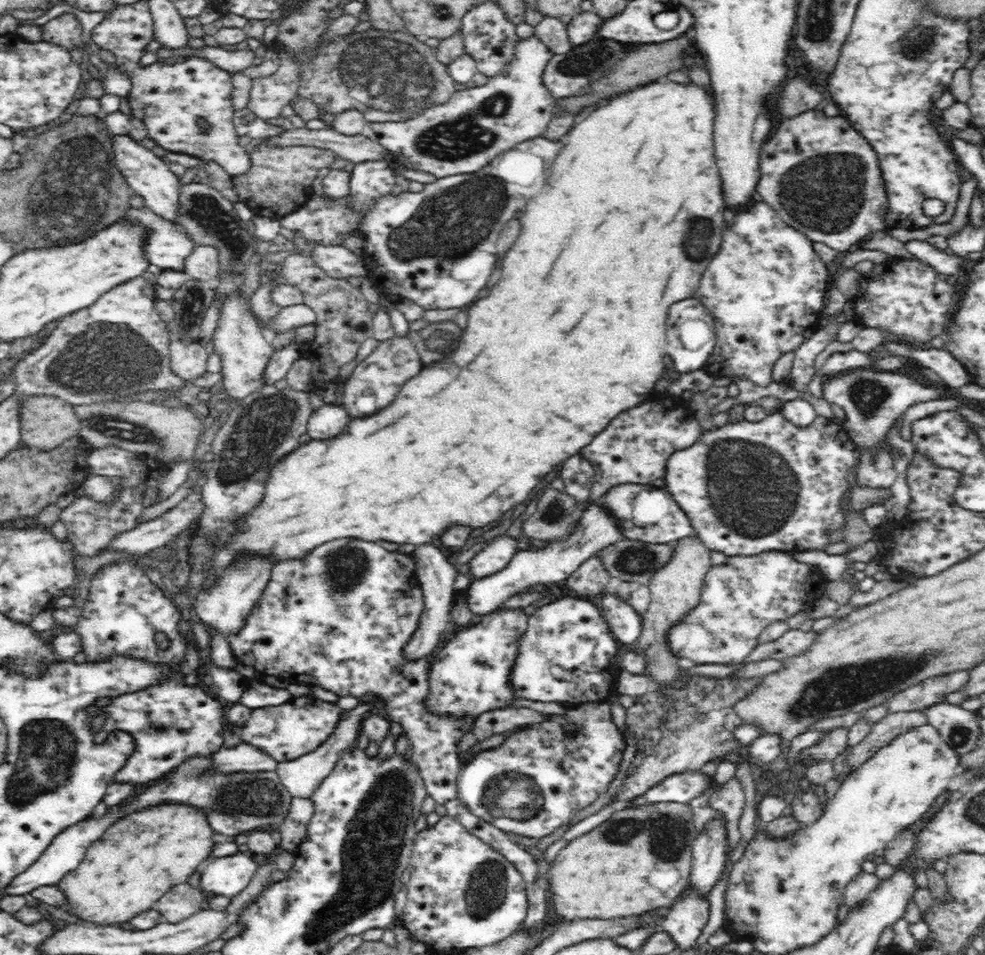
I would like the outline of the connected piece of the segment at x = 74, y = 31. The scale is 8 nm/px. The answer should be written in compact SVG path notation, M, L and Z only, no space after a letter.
M64 12L41 26L42 40L64 48L82 47L82 27L72 12Z

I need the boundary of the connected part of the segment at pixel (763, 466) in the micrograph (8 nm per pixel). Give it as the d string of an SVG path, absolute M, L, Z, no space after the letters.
M780 410L772 414L766 414L765 418L758 422L738 421L728 422L723 426L704 430L704 436L700 437L700 442L696 446L690 446L688 450L678 450L676 454L668 457L667 469L664 478L664 490L668 491L678 506L684 510L689 518L693 530L697 537L706 545L706 548L723 552L732 557L752 556L754 554L767 553L770 551L803 552L804 550L820 551L829 542L842 541L842 526L846 522L844 512L842 512L842 500L846 496L848 486L848 472L856 464L857 450L848 436L848 433L833 418L816 415L814 422L810 426L796 426L792 424Z

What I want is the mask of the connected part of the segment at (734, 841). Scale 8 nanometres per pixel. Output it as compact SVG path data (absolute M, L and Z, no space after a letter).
M735 777L714 788L710 794L710 806L723 815L728 826L728 858L732 856L741 842L739 819L743 813L742 809L746 806L744 802L746 802L746 796L744 796L742 784Z

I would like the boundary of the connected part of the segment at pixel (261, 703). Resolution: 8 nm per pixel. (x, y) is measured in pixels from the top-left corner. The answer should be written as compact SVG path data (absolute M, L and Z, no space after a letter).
M244 679L243 688L245 690L240 702L242 702L243 706L248 706L248 708L274 707L292 700L292 696L287 689L275 688L259 680Z

